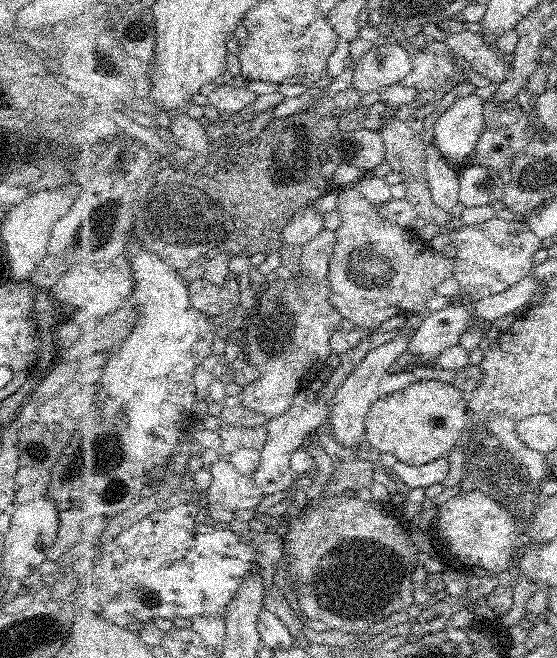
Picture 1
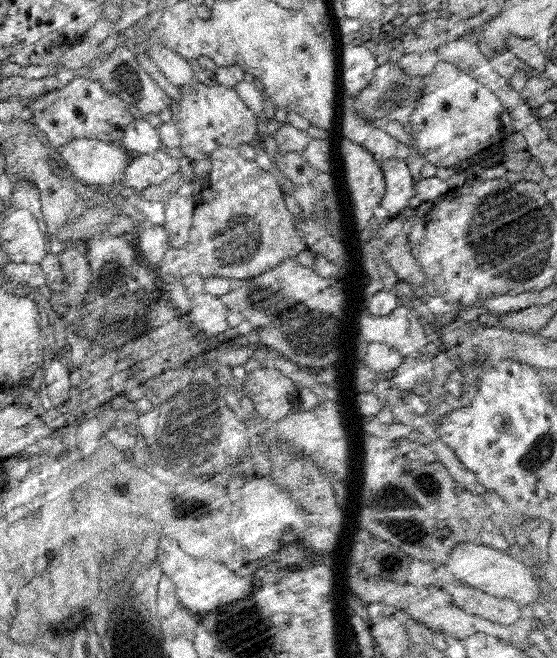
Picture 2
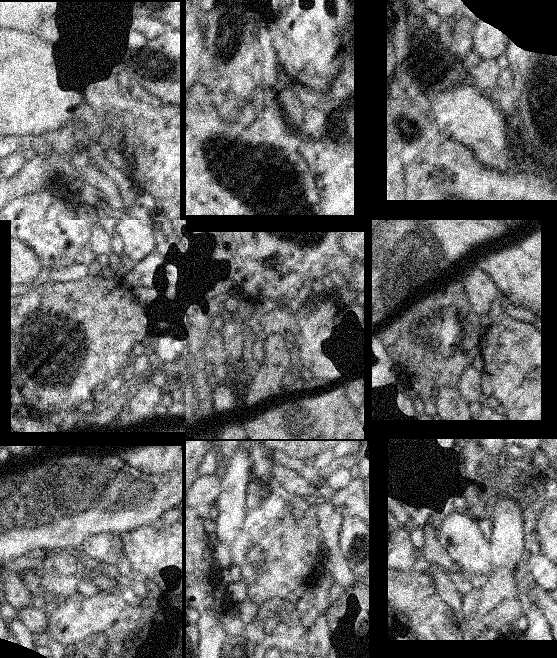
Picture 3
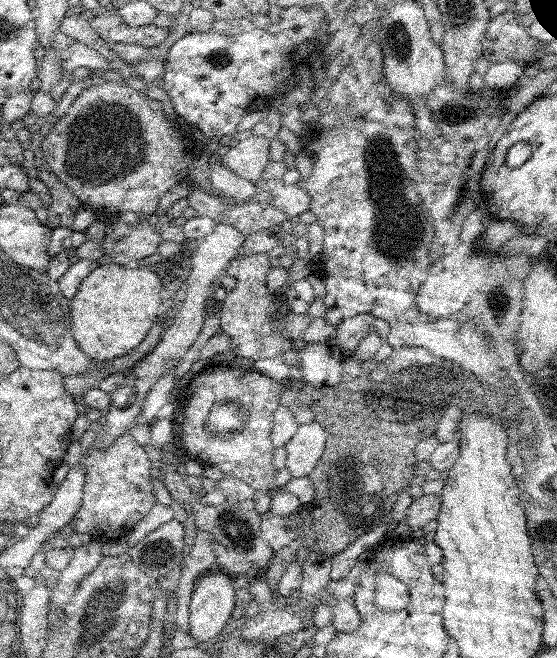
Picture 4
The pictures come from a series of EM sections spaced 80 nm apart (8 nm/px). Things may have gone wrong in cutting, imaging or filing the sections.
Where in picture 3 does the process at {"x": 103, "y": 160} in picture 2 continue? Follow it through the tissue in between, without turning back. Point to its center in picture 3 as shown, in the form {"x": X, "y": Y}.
{"x": 463, "y": 542}

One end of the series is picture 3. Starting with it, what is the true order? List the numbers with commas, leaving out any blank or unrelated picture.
3, 4, 1, 2

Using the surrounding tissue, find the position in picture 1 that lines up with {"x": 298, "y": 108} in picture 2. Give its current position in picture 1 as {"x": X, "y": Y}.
{"x": 499, "y": 340}

